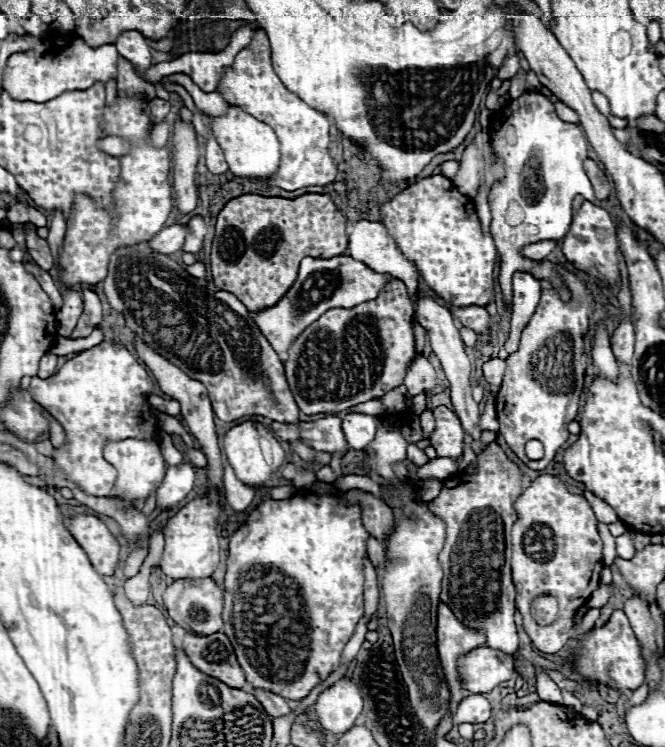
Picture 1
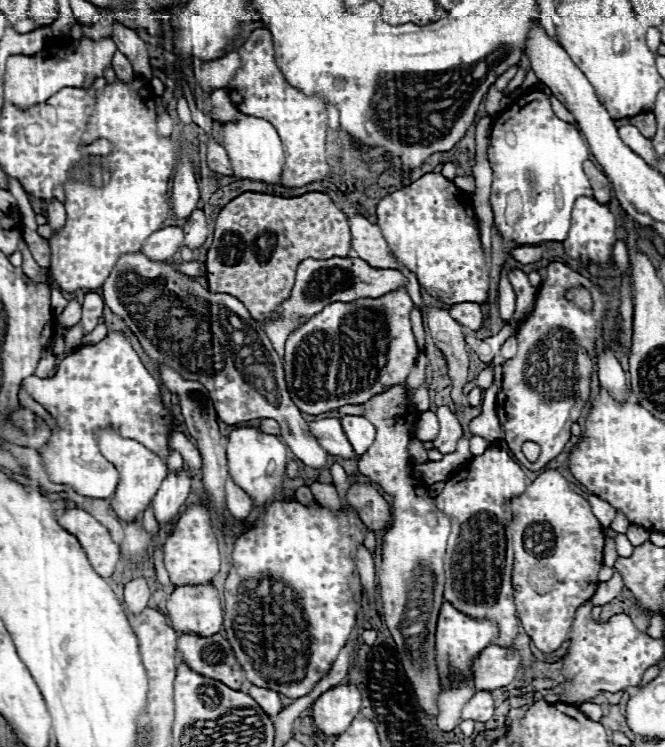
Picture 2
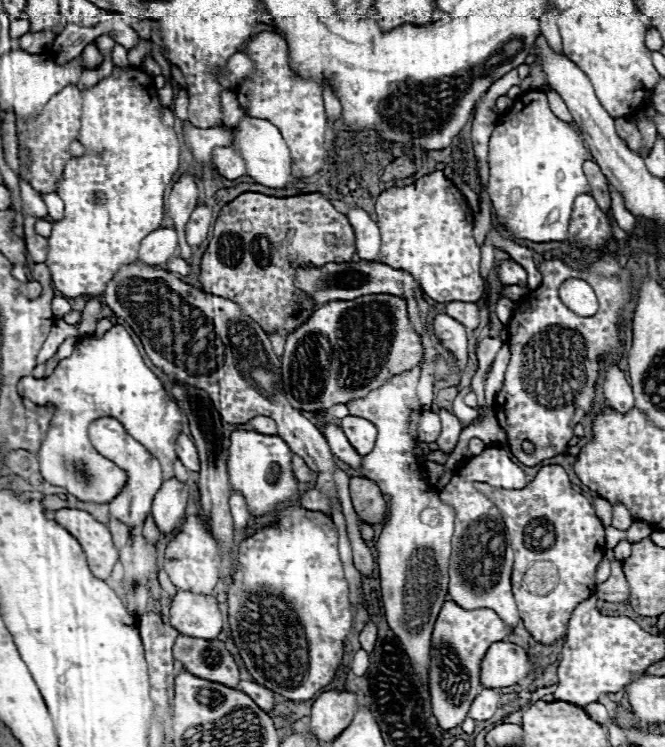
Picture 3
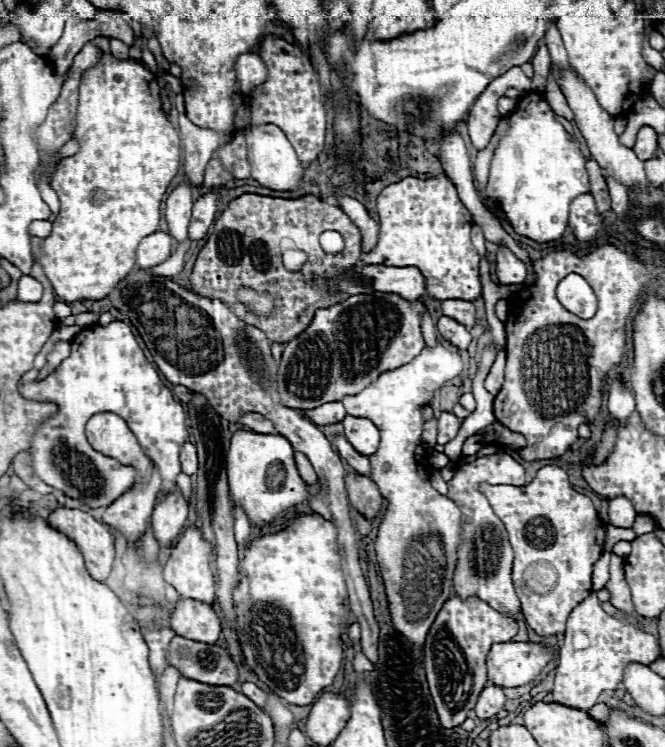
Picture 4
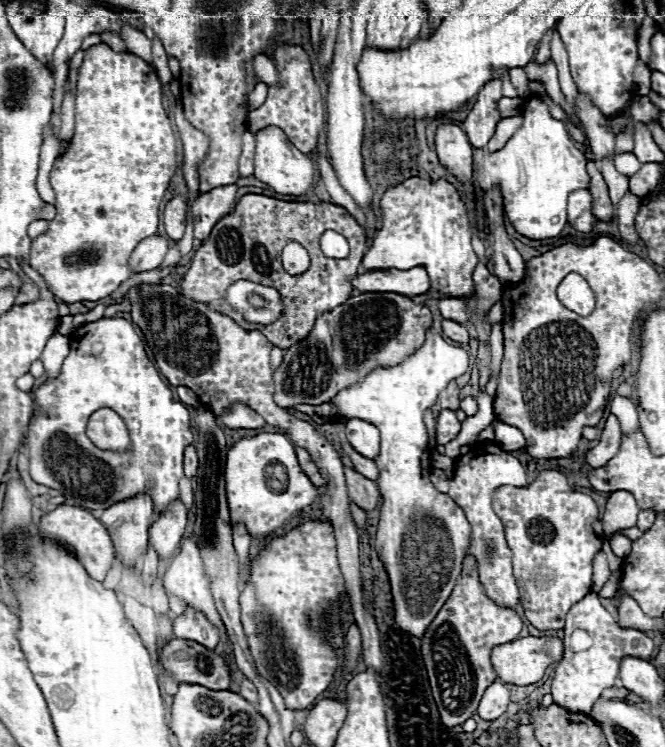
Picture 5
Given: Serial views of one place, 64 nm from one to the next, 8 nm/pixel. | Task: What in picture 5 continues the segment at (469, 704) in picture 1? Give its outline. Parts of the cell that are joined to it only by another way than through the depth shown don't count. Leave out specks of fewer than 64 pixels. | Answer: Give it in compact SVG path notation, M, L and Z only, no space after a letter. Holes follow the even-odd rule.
M494 682L486 688L480 706L478 706L478 714L482 720L496 720L498 716L502 716L506 712L510 704L510 690L508 684L504 682Z

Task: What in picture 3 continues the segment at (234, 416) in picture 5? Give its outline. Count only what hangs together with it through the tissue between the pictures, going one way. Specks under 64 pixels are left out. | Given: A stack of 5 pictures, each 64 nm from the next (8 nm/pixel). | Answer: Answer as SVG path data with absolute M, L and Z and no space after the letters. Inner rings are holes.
M254 416L254 418L250 420L250 426L252 426L256 432L260 432L260 434L276 434L276 424L274 424L274 420L268 418L268 416Z

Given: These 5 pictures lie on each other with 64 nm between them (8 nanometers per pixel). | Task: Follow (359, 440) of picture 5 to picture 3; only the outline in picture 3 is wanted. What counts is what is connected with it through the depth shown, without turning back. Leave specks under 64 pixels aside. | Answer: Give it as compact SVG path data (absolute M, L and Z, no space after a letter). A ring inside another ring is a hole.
M346 416L342 418L342 430L348 436L350 444L356 448L356 452L360 452L362 456L372 452L376 442L376 426L372 422L360 416Z

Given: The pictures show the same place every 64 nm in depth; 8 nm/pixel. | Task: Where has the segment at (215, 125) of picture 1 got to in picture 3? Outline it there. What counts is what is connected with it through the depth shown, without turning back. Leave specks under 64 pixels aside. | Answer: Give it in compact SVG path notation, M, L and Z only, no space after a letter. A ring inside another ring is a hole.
M242 118L242 122L232 130L232 144L240 150L240 154L246 160L246 170L248 176L252 176L258 184L268 186L268 188L286 188L294 176L292 176L292 156L290 150L280 134L280 130L270 124L268 120L258 120L258 118Z

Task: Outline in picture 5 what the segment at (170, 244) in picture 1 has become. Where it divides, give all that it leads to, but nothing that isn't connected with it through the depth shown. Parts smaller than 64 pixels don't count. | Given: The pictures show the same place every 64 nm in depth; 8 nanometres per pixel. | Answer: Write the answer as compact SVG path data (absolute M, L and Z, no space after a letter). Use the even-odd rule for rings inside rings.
M150 236L144 238L130 256L130 272L140 274L146 270L156 270L168 250L168 240L162 236Z

